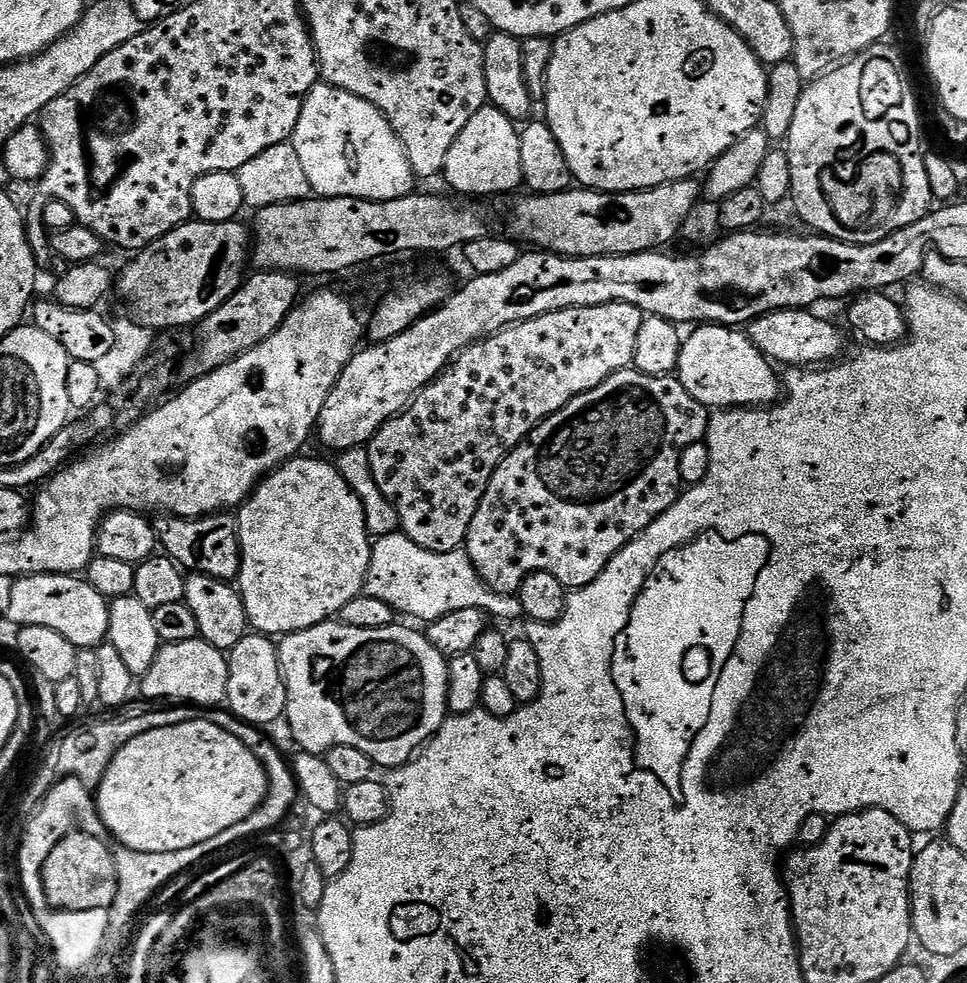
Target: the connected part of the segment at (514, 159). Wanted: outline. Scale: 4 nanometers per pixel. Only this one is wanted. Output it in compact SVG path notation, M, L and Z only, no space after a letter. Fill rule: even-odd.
M485 106L462 126L462 134L454 138L454 146L446 154L446 162L442 173L443 179L448 179L448 184L456 192L465 192L468 196L496 196L499 192L515 193L524 183L522 178L522 153L519 152L520 133L517 125L509 116L502 114L502 110Z

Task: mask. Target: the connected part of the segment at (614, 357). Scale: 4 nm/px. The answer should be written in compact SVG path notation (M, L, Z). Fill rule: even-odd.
M614 302L613 304L603 304L602 306L586 306L585 308L567 308L557 312L547 312L538 318L521 320L519 324L513 324L510 328L504 328L500 332L489 336L486 340L478 340L471 344L469 348L464 349L451 365L444 369L435 380L431 380L425 388L420 391L411 404L396 416L366 446L368 457L370 458L370 470L374 470L374 482L378 482L378 490L386 494L390 506L398 510L398 518L404 535L409 536L422 550L434 550L435 552L449 552L455 548L464 548L470 522L474 522L474 514L486 494L486 486L490 486L490 478L494 470L506 457L512 453L515 448L528 437L533 430L546 418L558 414L574 398L594 390L594 386L602 386L606 378L618 374L624 368L631 368L634 365L634 346L638 346L638 330L642 330L642 322L645 313L638 306L630 306L626 302Z

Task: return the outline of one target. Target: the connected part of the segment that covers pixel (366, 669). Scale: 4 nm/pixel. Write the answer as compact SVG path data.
M335 619L327 620L325 624L310 626L306 630L292 632L279 641L280 669L284 671L284 681L288 691L288 711L286 721L299 747L306 752L323 754L334 746L354 746L354 750L362 750L362 754L370 754L377 766L384 770L400 768L408 763L420 749L436 735L442 727L448 711L448 660L434 646L430 646L427 635L423 631L415 632L412 628L403 628L403 623L397 622L382 630L358 630L358 626L346 626Z

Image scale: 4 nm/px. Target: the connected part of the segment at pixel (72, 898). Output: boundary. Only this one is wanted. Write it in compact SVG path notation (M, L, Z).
M73 830L52 850L42 870L47 902L63 912L111 909L117 898L118 878L115 855L108 844L85 830Z

